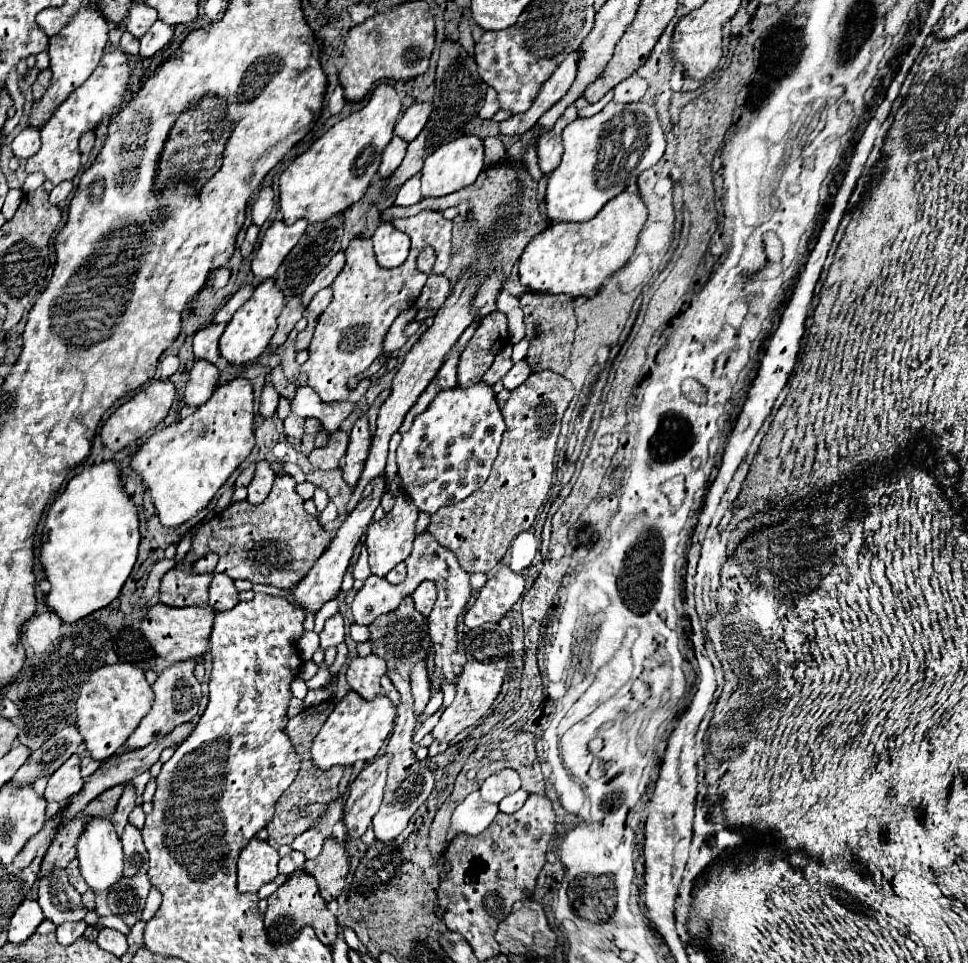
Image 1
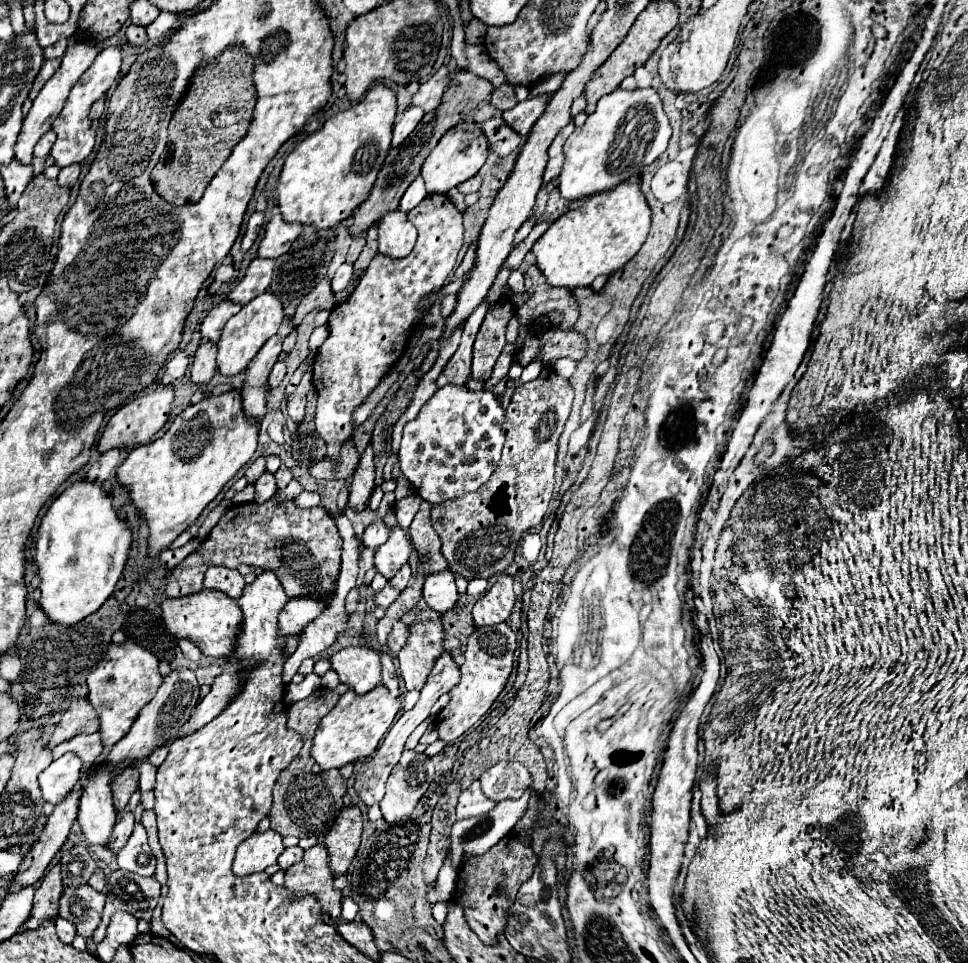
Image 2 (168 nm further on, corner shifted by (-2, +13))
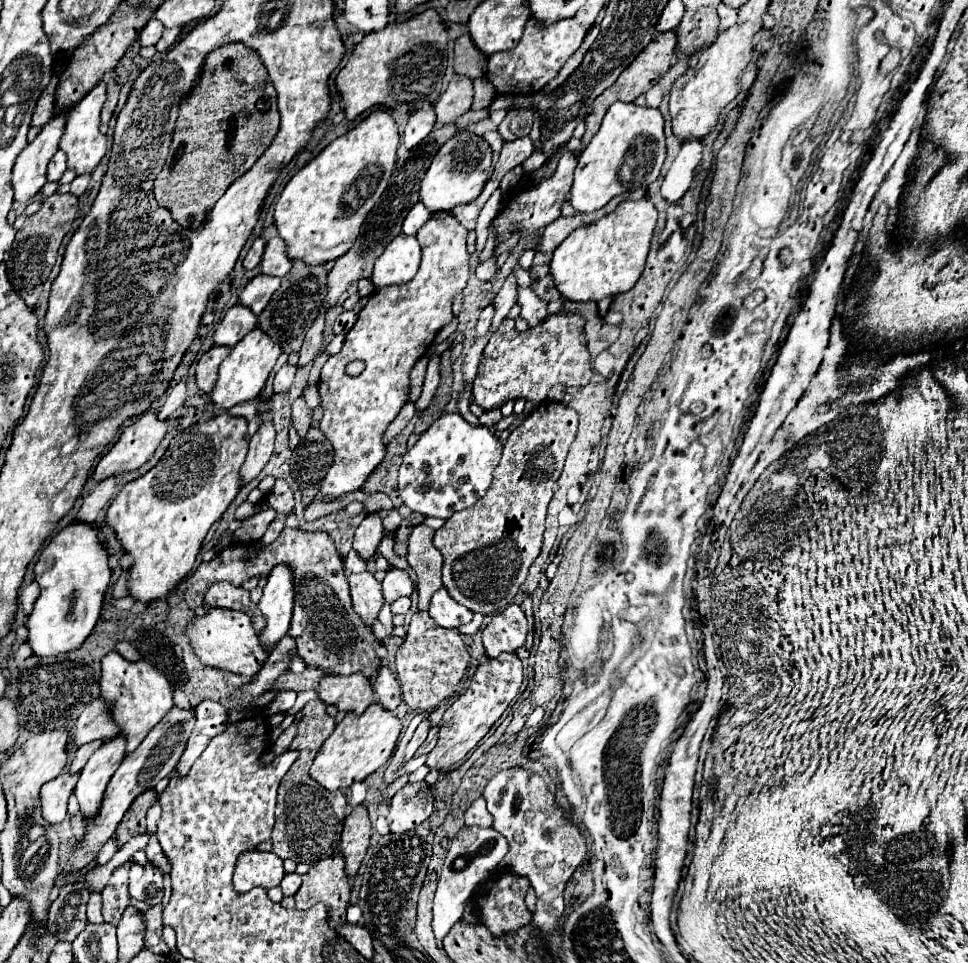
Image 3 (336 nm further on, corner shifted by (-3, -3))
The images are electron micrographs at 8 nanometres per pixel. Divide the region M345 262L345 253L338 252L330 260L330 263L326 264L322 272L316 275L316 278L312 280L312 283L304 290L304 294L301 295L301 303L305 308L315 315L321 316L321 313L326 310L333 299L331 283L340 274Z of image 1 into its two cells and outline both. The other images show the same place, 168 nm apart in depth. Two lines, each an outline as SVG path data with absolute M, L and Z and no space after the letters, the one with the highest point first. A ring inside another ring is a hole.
M338 252L334 255L334 258L330 260L330 263L326 264L322 272L316 275L316 278L312 280L312 283L304 290L304 294L301 295L301 303L305 308L309 307L309 303L312 302L313 297L315 297L321 289L331 286L336 276L342 271L345 262L345 253Z
M331 286L326 287L325 289L321 289L321 291L313 297L312 302L309 303L309 307L307 308L315 315L321 316L330 304L330 301L333 299L333 290Z

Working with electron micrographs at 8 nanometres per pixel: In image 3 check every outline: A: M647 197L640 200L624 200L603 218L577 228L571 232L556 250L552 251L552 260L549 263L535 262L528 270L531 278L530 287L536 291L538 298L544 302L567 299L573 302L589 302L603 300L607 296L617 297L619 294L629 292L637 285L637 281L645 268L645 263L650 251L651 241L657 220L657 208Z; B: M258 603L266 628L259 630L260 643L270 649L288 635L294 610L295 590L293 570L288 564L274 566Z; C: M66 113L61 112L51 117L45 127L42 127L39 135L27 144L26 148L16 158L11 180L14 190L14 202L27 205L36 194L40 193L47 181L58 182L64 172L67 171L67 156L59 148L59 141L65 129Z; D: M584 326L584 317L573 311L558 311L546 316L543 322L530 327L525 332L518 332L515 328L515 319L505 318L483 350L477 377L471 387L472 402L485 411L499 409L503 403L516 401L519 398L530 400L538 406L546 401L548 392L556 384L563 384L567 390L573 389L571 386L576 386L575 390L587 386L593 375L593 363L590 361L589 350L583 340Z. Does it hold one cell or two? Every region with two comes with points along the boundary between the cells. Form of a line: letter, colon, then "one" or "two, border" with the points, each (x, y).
A: two, border (549, 262), (549, 271), (555, 287), (562, 297)
B: one
C: two, border (59, 148), (47, 164), (47, 180)
D: one

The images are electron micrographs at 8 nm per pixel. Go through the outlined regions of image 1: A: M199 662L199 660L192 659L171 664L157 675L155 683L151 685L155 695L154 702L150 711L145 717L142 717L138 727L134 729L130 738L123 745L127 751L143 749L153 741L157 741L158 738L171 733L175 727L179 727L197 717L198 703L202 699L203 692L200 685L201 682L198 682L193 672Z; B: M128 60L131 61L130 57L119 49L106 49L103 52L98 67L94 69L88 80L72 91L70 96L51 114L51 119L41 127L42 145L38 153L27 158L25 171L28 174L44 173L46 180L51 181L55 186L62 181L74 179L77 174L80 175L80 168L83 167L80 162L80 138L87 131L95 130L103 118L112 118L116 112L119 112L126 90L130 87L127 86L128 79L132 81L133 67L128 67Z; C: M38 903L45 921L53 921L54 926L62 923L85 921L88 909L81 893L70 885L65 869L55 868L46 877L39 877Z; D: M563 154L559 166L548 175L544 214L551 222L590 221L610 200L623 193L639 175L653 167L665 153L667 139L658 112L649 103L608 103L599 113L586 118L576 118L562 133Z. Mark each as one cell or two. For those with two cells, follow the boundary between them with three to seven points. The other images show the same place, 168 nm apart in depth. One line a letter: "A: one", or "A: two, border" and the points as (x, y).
A: one
B: one
C: one
D: one

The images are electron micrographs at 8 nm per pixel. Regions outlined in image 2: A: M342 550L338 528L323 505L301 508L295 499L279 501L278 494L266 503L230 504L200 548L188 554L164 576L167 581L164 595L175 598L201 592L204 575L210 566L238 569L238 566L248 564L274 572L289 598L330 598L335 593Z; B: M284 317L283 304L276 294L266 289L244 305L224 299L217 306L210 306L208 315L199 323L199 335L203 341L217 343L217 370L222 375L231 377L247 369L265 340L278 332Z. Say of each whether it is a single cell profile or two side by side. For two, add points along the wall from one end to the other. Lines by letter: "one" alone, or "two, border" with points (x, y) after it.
A: one
B: two, border (242, 305), (222, 327), (217, 342)

